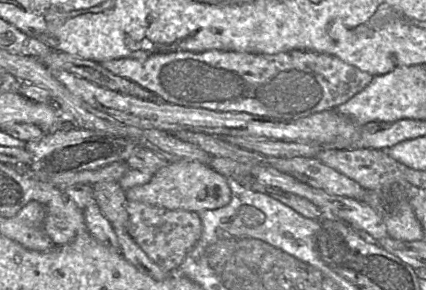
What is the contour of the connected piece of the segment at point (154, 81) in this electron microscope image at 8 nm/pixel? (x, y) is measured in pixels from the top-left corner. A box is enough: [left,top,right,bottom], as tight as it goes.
[100,50,374,122]

